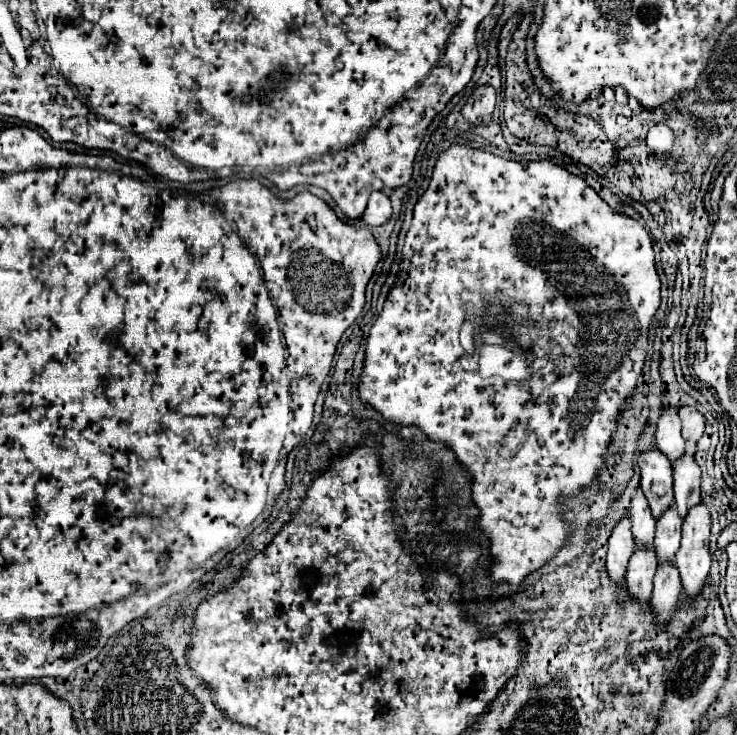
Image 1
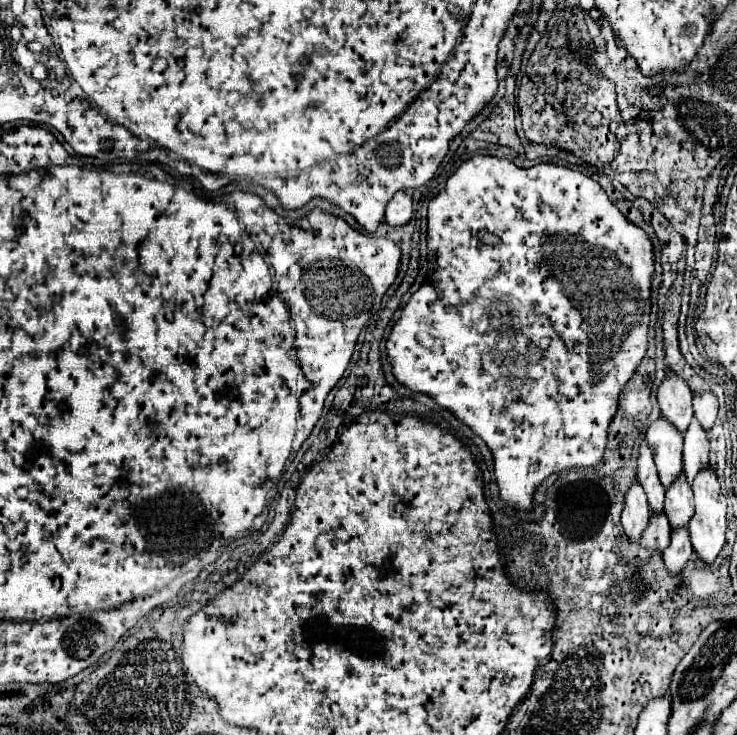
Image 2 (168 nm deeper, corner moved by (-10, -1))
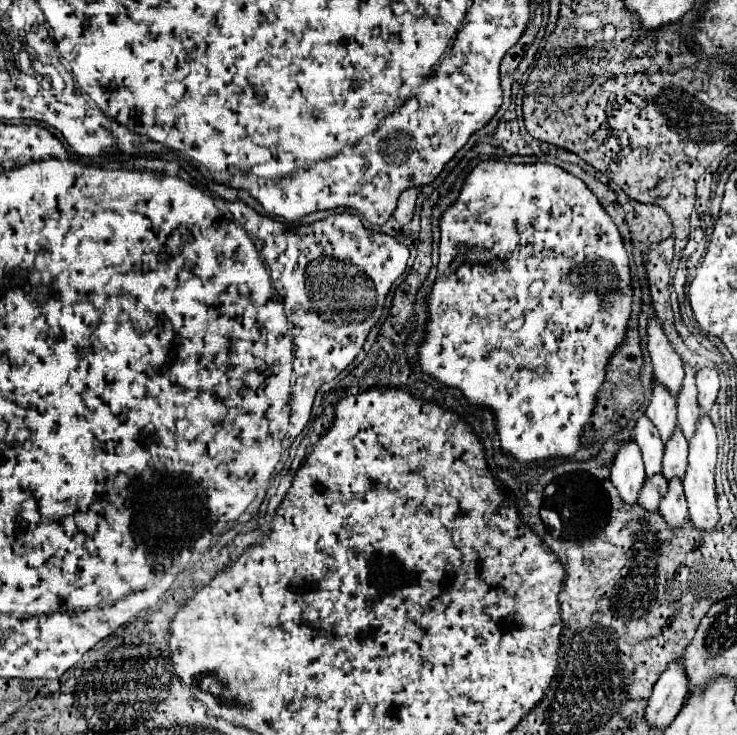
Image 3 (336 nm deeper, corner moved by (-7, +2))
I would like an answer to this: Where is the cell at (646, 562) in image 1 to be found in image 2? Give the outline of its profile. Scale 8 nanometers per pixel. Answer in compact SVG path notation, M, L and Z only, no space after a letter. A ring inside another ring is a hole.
M665 514L651 516L649 528L643 532L643 538L641 538L641 546L657 554L663 554L669 546L669 536L671 536L671 530L667 524L667 516Z

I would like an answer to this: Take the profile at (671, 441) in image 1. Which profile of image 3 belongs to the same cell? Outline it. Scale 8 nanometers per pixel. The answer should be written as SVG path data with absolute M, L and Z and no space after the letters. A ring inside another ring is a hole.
M656 313L648 317L648 351L654 365L654 379L666 385L672 395L678 395L684 379L684 363L670 345L662 329L662 321L656 317Z

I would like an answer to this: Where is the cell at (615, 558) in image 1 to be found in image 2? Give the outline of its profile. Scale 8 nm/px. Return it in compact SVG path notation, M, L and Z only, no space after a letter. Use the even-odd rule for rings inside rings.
M635 482L625 496L625 508L621 512L621 524L623 524L625 536L631 544L641 540L641 534L649 524L649 516L651 514L649 514L649 506L647 506L647 496L645 496L643 488L639 486L639 482Z

